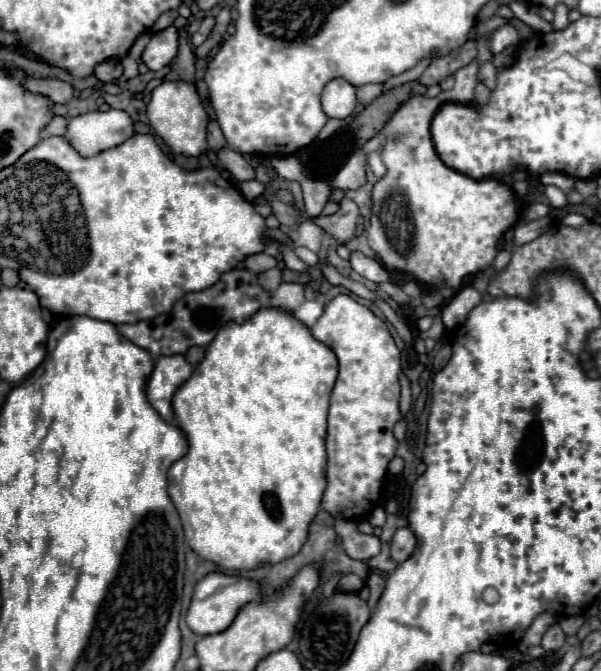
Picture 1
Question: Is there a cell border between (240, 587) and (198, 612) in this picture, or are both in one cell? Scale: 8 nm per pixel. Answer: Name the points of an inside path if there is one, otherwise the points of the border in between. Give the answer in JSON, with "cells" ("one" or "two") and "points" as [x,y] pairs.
{"cells":"one","points":[[201,609]]}

